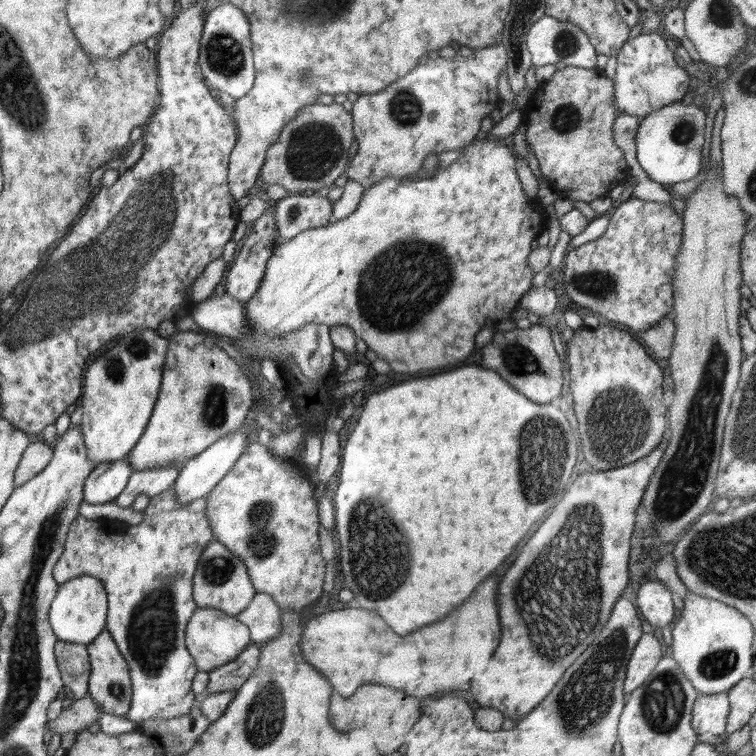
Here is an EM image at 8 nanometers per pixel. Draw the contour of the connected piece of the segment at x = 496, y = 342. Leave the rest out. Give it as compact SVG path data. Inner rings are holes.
M540 322L527 329L496 330L492 340L481 350L482 367L496 372L532 402L557 403L562 396L563 367L560 356L554 349L550 329L543 327Z

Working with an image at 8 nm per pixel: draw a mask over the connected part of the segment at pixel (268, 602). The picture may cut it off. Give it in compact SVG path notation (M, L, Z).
M257 592L250 604L235 616L250 631L251 642L268 642L282 630L281 608L266 593Z

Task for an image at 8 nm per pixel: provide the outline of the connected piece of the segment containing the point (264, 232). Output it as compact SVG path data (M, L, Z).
M264 213L253 223L252 232L244 240L244 244L240 245L238 256L231 263L232 266L230 266L228 274L225 274L226 293L241 303L250 302L254 298L254 294L258 292L258 288L260 288L260 283L262 282L261 279L266 274L268 260L272 257L273 251L280 242L273 213Z

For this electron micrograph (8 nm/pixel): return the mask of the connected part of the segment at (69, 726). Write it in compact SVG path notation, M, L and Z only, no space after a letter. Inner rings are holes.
M87 695L71 704L66 704L59 718L46 722L46 728L53 734L64 735L68 732L77 734L96 724L98 717L103 713L104 711Z

